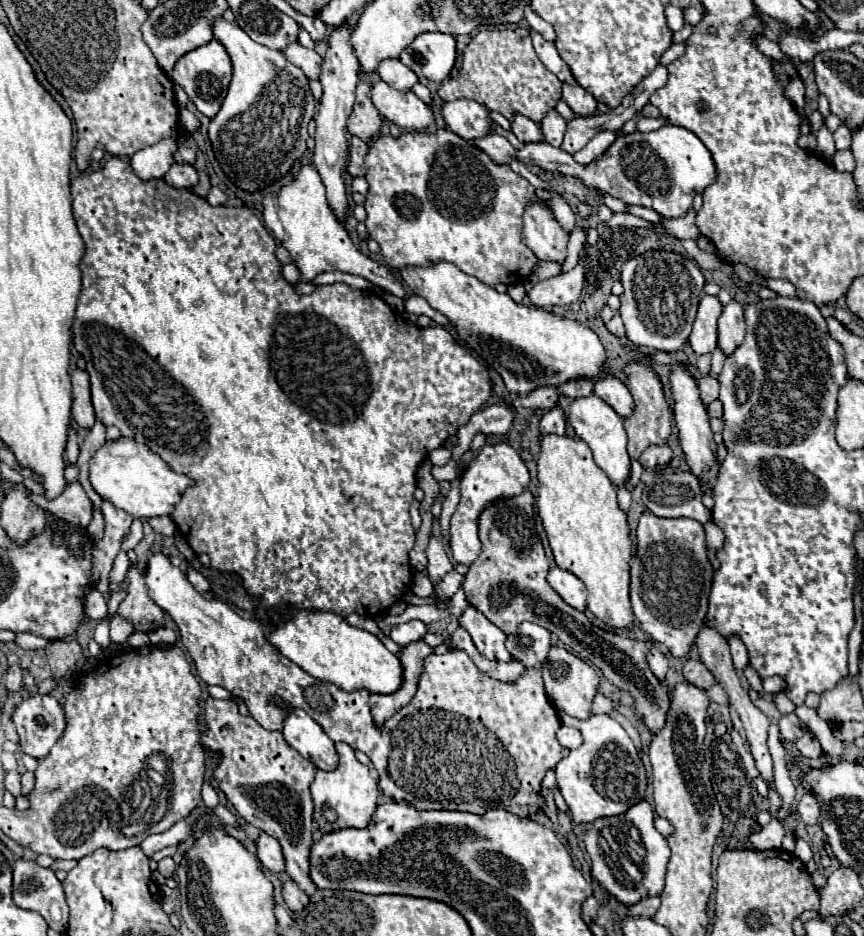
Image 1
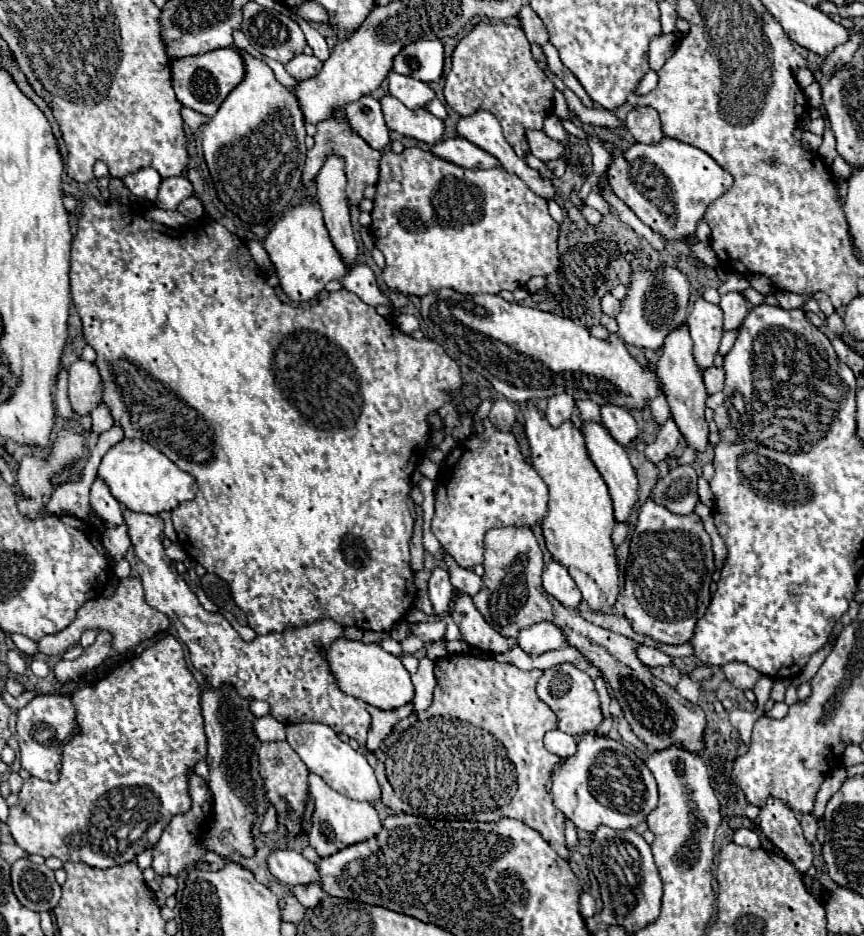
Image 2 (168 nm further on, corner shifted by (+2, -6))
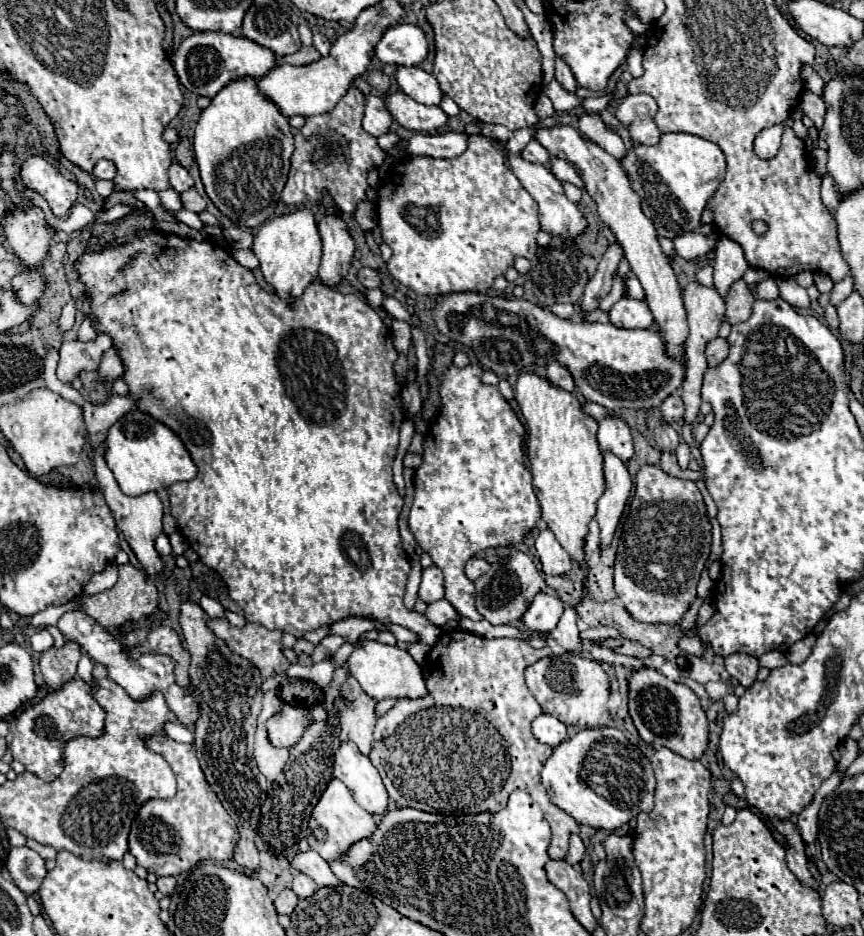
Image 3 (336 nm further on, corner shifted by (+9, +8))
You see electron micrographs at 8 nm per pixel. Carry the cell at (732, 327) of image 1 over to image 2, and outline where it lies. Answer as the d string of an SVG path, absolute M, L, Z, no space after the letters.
M728 292L720 300L720 308L724 310L724 330L732 330L742 324L748 314L746 298L742 292Z

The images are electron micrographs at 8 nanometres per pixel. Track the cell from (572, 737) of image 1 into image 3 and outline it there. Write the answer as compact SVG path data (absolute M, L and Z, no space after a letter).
M541 714L533 720L533 734L543 744L549 744L551 748L555 748L567 738L567 728L561 720L553 718L551 714Z

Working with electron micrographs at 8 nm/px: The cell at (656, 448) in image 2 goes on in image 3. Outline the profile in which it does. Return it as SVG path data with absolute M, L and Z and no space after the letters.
M671 394L669 398L665 398L663 404L659 406L659 410L661 410L661 418L665 424L683 420L683 400L677 394Z

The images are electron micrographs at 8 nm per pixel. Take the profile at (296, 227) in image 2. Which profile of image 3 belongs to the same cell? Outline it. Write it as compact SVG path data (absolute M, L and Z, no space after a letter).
M299 208L289 214L281 214L259 226L253 242L253 252L261 262L265 280L275 288L281 298L301 296L303 290L317 278L321 262L321 238L315 216L309 208Z

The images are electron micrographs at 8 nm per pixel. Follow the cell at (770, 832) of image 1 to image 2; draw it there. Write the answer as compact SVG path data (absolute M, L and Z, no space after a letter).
M738 828L734 834L734 842L740 846L750 846L750 848L758 848L760 846L760 838L754 830L748 828Z

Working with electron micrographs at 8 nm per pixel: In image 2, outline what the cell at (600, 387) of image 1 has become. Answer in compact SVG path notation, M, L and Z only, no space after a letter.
M602 406L602 426L622 446L628 446L632 440L638 438L638 426L632 414L620 406Z

